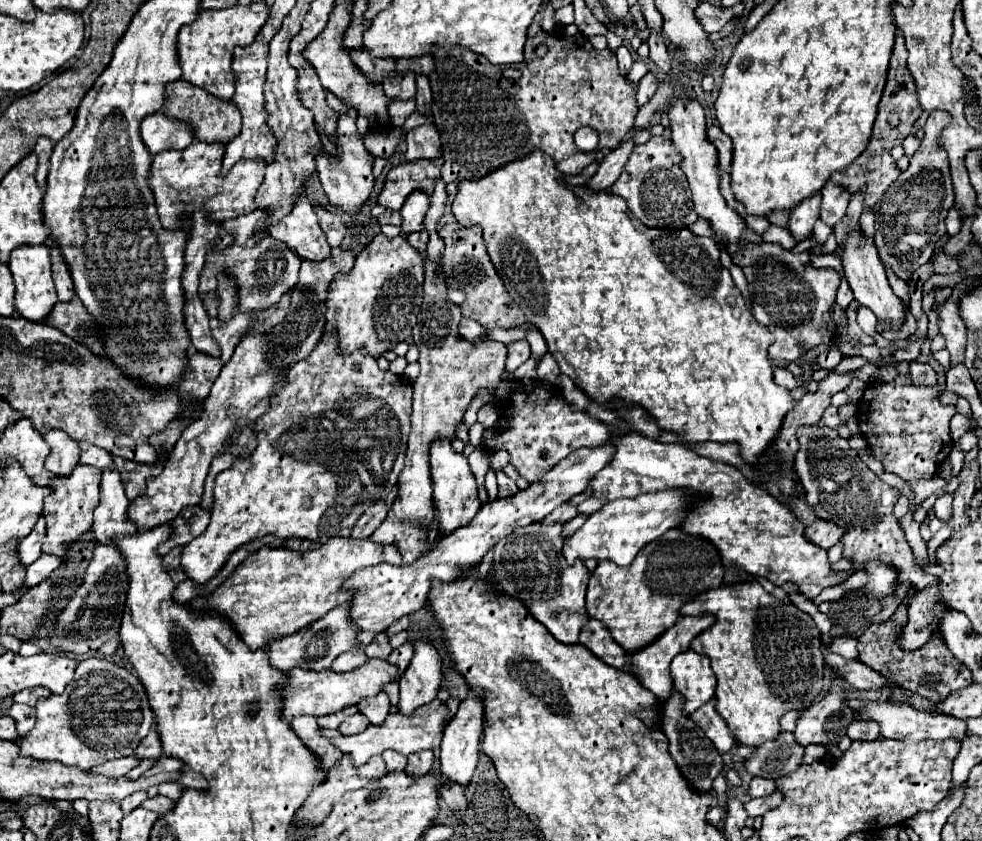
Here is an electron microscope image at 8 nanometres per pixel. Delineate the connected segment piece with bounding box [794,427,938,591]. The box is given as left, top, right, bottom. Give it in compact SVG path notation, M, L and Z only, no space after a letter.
M816 427L814 431L814 445L810 437L804 437L804 443L794 461L794 469L804 485L806 501L816 509L816 515L828 521L832 519L844 529L846 535L842 535L842 555L856 563L874 559L892 565L898 573L898 583L904 583L913 571L914 580L909 583L918 591L936 585L938 577L918 569L918 563L904 537L904 531L900 529L898 519L892 515L894 503L900 497L898 489L880 481L858 457L858 453L848 447L846 439L828 433L828 429Z

